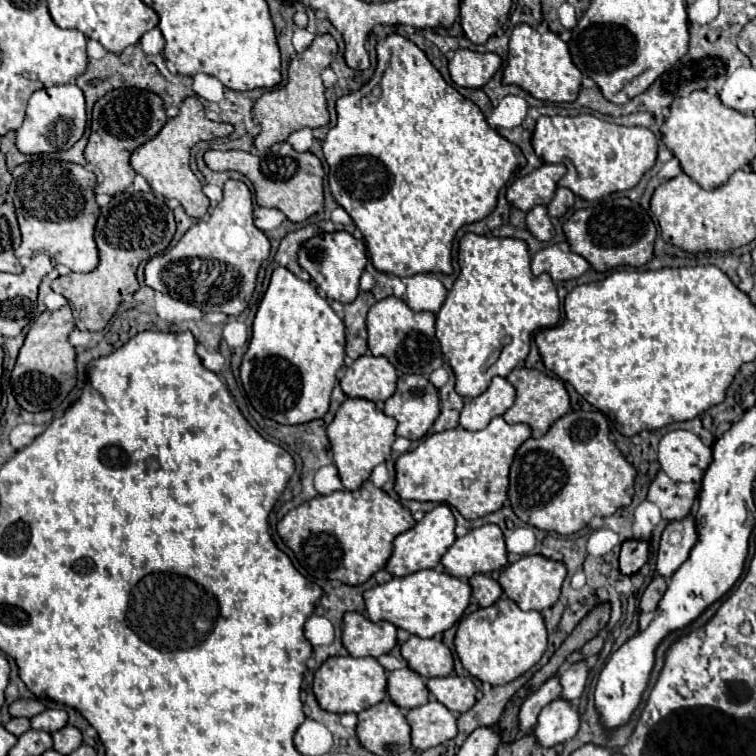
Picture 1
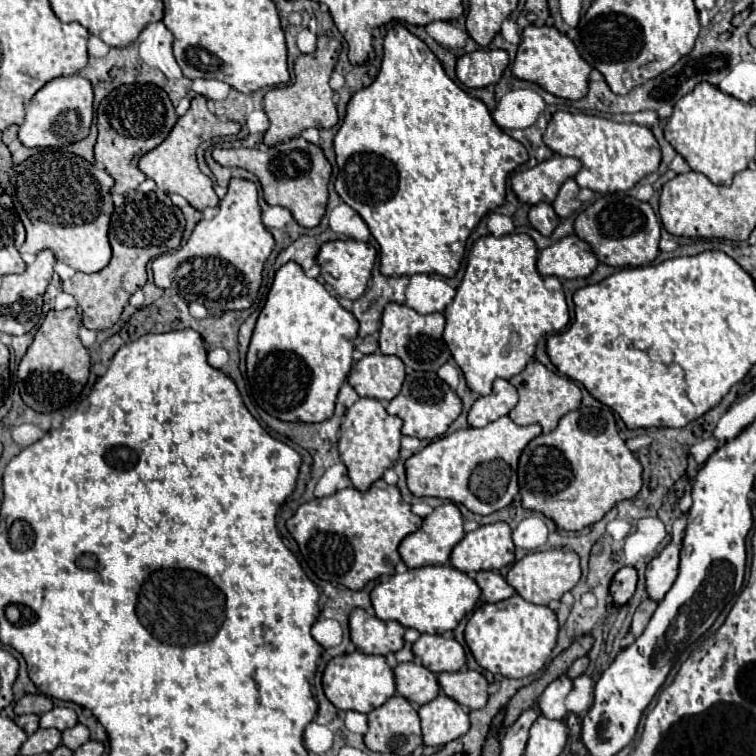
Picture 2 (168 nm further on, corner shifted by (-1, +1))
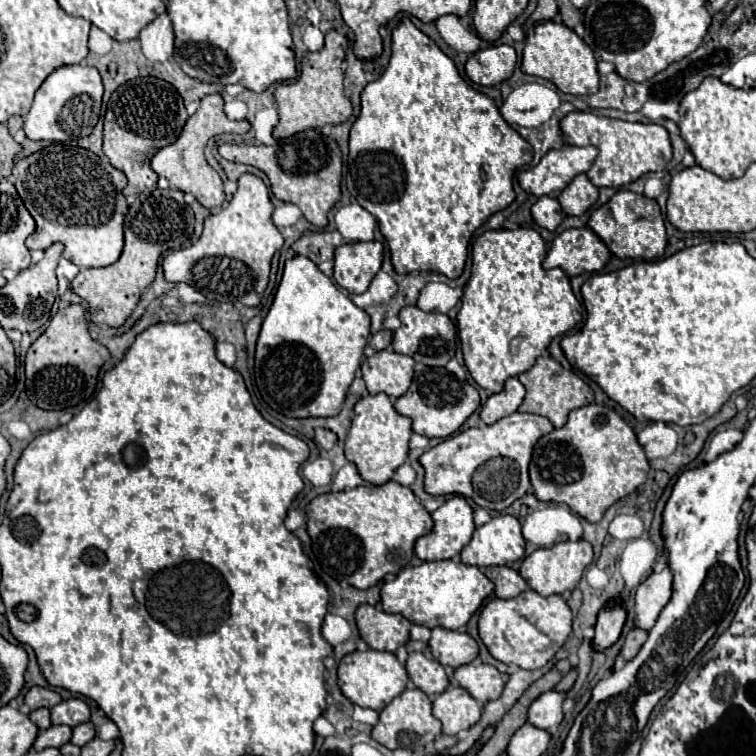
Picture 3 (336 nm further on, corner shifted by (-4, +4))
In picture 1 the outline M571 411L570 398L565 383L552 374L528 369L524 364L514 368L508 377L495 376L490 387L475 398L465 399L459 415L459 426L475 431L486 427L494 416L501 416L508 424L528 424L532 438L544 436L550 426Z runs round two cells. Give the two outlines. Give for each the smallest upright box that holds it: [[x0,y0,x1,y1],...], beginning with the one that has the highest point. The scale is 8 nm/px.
[[502,364,571,438],[459,376,516,431]]

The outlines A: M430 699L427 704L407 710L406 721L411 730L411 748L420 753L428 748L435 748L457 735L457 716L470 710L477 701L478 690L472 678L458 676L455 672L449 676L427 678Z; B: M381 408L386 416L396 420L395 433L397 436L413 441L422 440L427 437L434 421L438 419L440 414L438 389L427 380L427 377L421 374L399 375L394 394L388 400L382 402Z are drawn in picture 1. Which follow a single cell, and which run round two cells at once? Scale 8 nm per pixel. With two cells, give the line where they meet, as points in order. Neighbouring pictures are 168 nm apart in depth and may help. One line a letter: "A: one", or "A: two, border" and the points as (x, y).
A: two, border (430, 698), (435, 698), (456, 716)
B: one

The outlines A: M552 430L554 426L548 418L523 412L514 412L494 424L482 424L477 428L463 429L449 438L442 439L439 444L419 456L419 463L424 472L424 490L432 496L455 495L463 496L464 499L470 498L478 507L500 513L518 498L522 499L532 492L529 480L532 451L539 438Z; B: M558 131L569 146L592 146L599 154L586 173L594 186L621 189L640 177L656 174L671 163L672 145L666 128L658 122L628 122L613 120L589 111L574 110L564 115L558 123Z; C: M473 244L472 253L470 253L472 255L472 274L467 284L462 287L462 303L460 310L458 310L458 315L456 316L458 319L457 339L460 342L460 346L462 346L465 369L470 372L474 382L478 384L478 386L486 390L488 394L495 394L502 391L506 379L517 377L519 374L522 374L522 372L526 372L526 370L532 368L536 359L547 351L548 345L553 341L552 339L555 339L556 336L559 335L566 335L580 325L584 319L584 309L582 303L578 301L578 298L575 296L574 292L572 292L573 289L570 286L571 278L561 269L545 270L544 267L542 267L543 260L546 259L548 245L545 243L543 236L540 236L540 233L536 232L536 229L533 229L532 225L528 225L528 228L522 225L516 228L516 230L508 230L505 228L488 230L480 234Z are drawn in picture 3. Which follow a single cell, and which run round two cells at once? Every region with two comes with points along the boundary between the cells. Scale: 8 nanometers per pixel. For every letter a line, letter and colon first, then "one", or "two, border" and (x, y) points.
A: one
B: one
C: one

